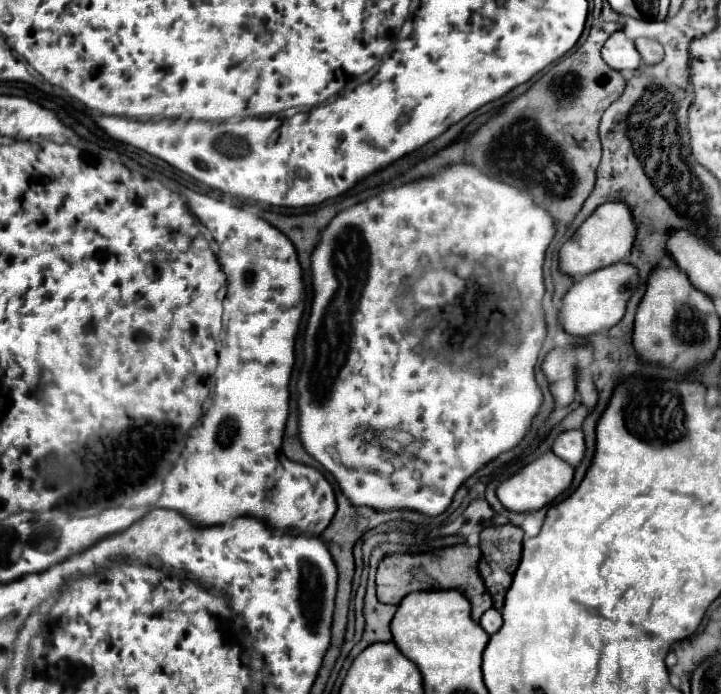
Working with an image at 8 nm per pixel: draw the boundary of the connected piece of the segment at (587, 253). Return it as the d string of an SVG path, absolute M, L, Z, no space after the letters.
M605 203L605 207L597 207L597 211L593 211L593 215L589 215L589 219L585 219L575 235L561 247L559 271L579 279L597 269L625 263L625 255L629 255L629 239L633 239L633 219L629 219L629 207L625 207L625 203Z

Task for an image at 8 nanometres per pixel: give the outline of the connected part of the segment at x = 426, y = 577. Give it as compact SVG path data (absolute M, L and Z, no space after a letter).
M465 543L445 547L441 553L393 553L381 559L377 569L377 599L387 605L399 605L399 601L413 591L433 591L433 589L457 589L471 601L471 615L475 621L483 611L491 609L491 595L485 581L479 575L477 561L481 557L479 547L469 547Z

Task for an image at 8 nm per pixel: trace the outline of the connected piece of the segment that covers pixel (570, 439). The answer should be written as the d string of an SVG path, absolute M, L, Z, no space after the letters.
M577 429L571 431L563 431L555 443L553 443L553 453L557 457L561 457L563 461L567 461L569 465L577 467L583 459L585 453L585 441L583 441L583 433Z

